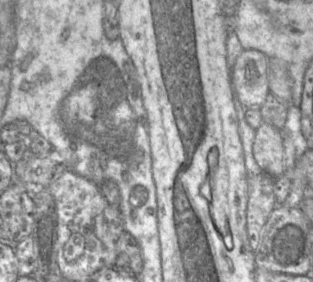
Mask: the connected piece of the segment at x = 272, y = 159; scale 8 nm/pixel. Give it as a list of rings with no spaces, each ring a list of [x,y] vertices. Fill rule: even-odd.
[[[262,122],[256,130],[253,155],[263,173],[279,178],[285,173],[283,132]]]

